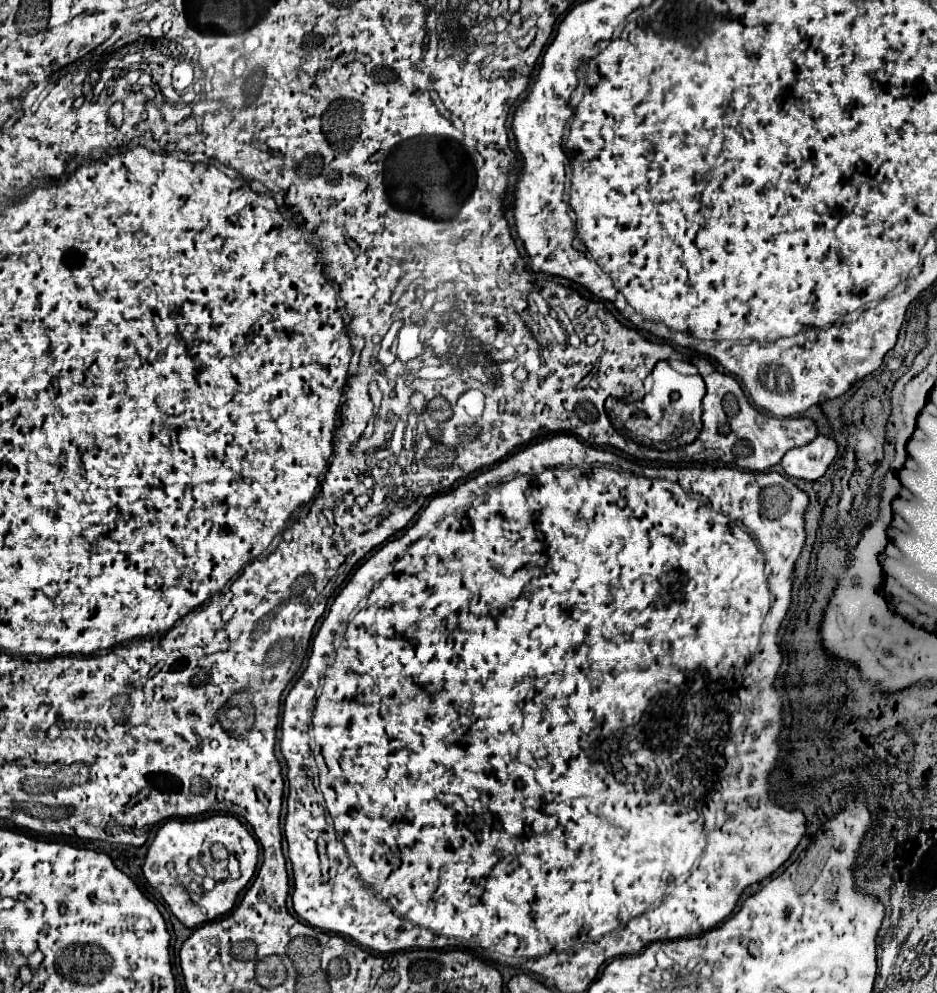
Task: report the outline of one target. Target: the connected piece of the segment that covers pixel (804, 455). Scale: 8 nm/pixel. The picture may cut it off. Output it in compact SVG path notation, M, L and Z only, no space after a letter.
M817 435L809 445L795 447L781 459L783 471L793 479L817 481L825 475L829 463L837 455L837 445L825 435Z

